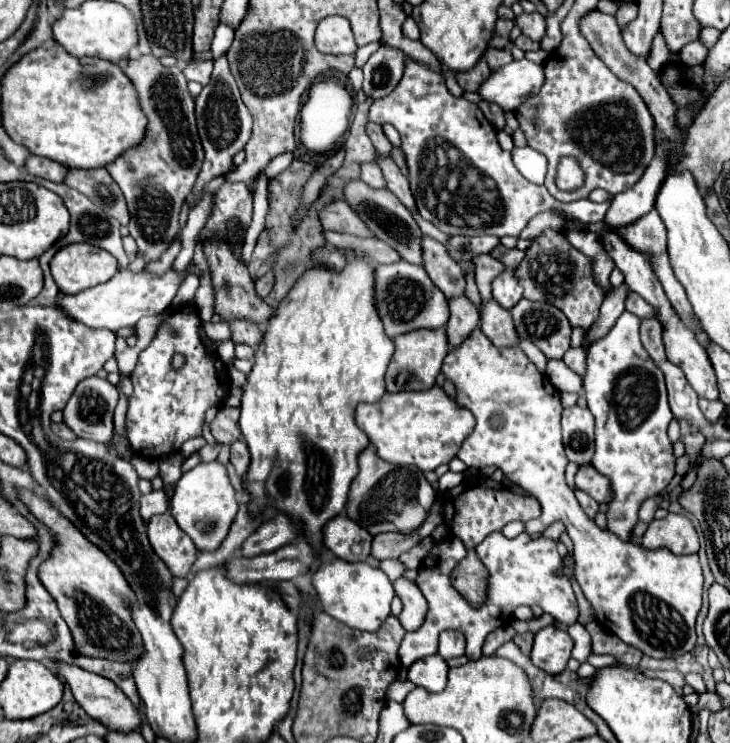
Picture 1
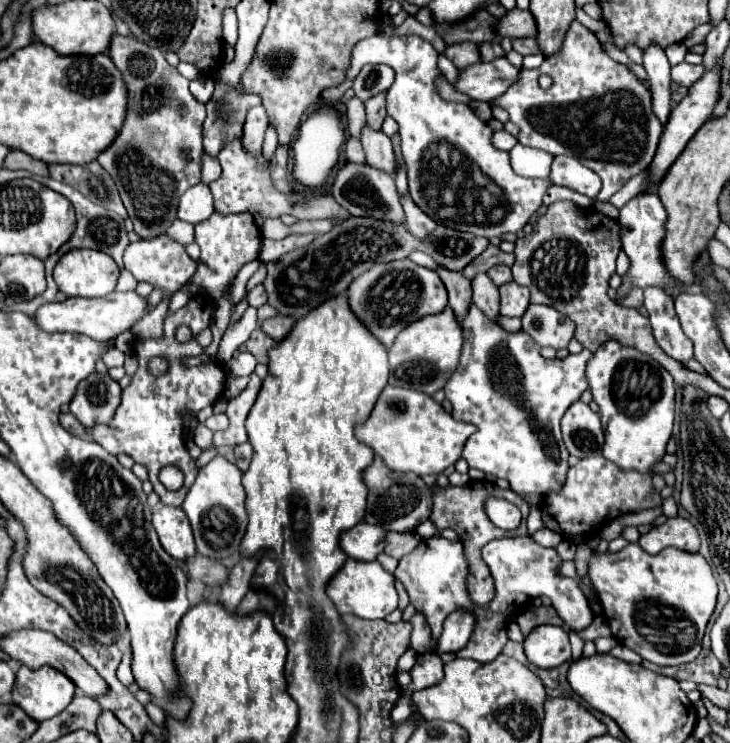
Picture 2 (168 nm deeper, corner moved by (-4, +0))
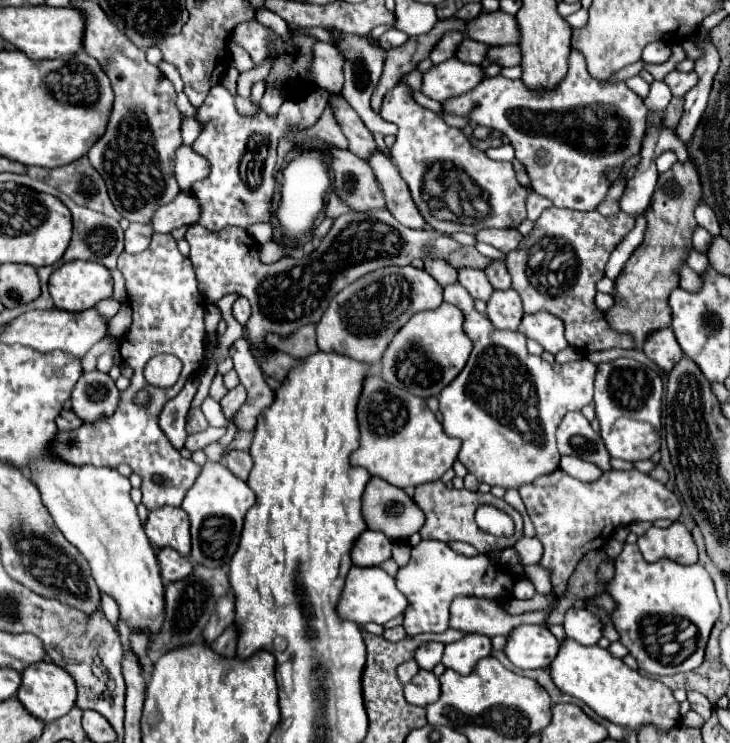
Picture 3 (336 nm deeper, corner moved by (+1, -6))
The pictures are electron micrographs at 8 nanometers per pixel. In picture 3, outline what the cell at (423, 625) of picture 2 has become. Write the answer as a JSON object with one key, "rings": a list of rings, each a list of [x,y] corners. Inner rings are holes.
{"rings":[[[439,642],[433,644],[423,644],[417,652],[415,652],[415,660],[423,670],[433,670],[443,656],[443,646]]]}

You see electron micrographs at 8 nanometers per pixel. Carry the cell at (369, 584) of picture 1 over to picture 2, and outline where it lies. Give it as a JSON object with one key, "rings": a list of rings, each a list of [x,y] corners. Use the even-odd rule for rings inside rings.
{"rings":[[[346,560],[344,566],[334,574],[326,586],[326,594],[336,606],[338,614],[354,614],[364,620],[378,620],[386,618],[392,610],[398,608],[398,594],[394,588],[394,576],[388,574],[376,560],[374,562],[358,562]]]}

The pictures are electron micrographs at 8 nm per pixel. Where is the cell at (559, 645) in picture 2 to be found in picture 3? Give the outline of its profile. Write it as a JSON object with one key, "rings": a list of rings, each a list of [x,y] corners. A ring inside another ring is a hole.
{"rings":[[[517,626],[505,642],[505,656],[523,670],[547,668],[557,656],[559,640],[545,626]]]}

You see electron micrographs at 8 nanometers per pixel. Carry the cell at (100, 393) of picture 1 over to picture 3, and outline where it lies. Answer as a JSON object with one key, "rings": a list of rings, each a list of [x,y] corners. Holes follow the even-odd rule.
{"rings":[[[99,370],[83,374],[71,394],[73,410],[83,422],[95,422],[115,412],[119,390],[109,374]]]}

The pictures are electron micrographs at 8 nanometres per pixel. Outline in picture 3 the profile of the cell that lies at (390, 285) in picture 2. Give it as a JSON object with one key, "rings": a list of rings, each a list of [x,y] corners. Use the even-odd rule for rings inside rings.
{"rings":[[[397,266],[369,272],[369,276],[361,276],[361,280],[355,280],[333,298],[333,304],[317,324],[317,346],[323,352],[337,352],[357,362],[377,364],[409,316],[439,308],[441,302],[441,284],[421,268]]]}

